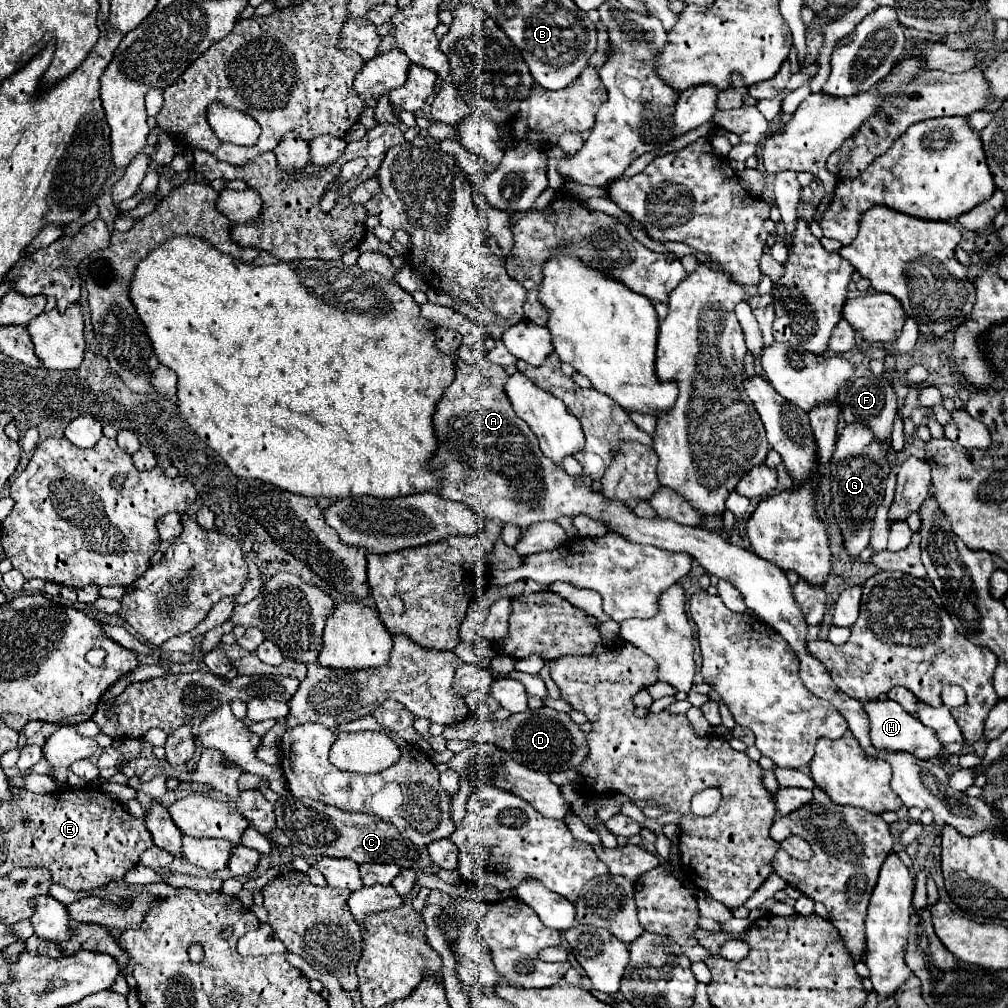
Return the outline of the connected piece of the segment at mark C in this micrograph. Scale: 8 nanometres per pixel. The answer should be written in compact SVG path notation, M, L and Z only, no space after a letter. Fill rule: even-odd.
M279 797L275 803L277 827L289 837L291 845L299 849L305 857L345 857L355 863L401 863L401 867L415 867L415 853L427 853L425 847L417 847L411 841L397 841L397 827L391 823L359 813L341 811L331 805L323 805L309 797ZM401 851L401 857L399 853Z

